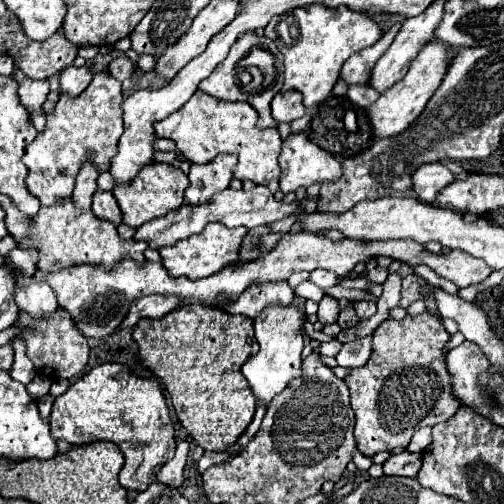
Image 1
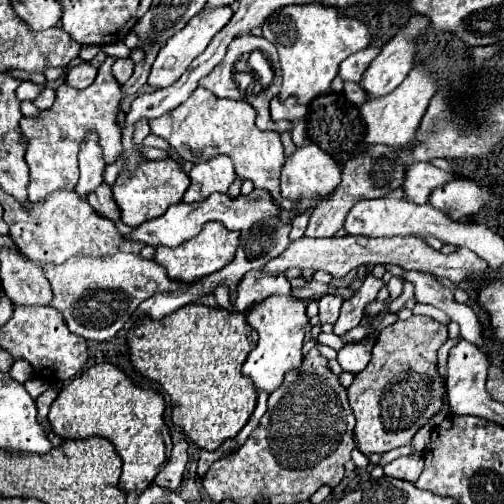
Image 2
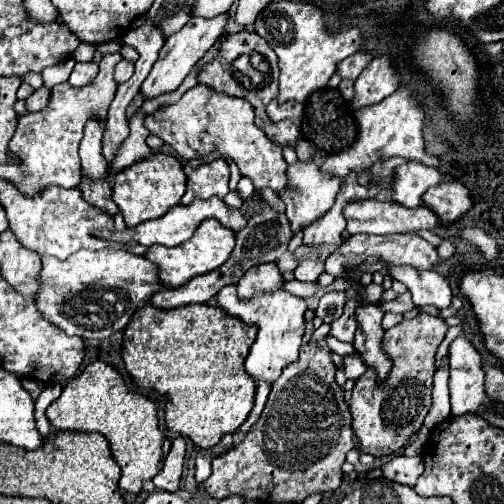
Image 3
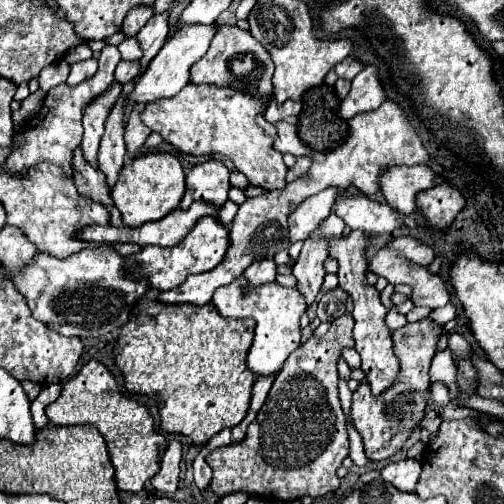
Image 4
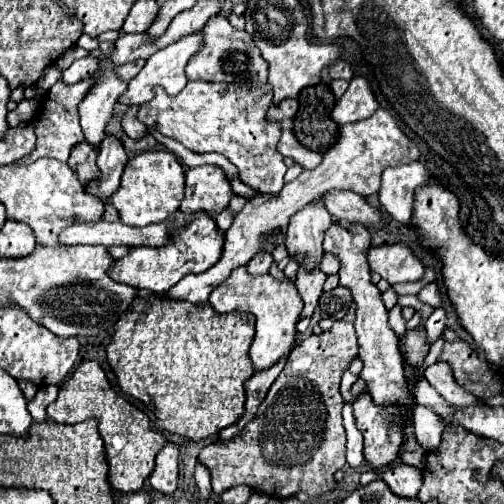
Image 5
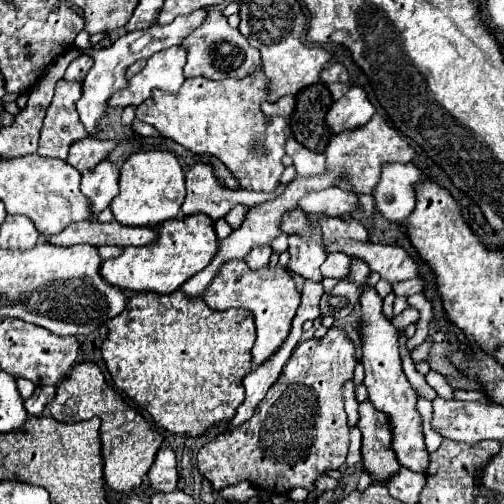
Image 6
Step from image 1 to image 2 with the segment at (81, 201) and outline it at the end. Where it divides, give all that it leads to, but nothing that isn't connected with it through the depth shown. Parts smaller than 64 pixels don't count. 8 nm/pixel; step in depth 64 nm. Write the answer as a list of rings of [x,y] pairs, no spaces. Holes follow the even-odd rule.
[[[88,136],[88,140],[84,140],[84,144],[80,146],[78,160],[80,160],[80,180],[76,184],[76,192],[82,200],[86,200],[88,194],[102,184],[102,172],[106,168],[100,156],[100,146],[96,144],[96,136]]]

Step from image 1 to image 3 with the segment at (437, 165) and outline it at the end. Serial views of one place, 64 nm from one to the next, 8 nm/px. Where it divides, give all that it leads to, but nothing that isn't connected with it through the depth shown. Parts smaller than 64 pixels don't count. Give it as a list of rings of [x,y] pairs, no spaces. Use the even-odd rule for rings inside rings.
[[[406,162],[400,168],[396,168],[396,182],[392,186],[392,200],[416,208],[422,206],[422,194],[438,186],[444,180],[444,174],[436,168],[424,166],[420,162]]]

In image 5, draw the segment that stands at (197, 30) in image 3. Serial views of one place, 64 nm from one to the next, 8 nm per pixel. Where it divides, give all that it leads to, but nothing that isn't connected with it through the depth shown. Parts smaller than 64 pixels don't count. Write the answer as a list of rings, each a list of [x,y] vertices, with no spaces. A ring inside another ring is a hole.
[[[198,30],[198,32],[192,32],[192,34],[184,36],[184,38],[180,38],[180,40],[174,42],[174,44],[170,44],[170,46],[158,50],[156,54],[152,54],[152,56],[146,60],[146,66],[144,66],[144,68],[138,72],[138,76],[128,84],[128,90],[120,96],[120,102],[122,102],[122,104],[128,104],[128,106],[132,106],[132,104],[140,106],[140,104],[144,104],[144,102],[150,102],[150,100],[154,98],[154,90],[156,90],[158,86],[162,86],[170,96],[176,96],[176,94],[186,86],[186,82],[188,82],[184,68],[186,68],[186,64],[190,62],[190,58],[196,56],[196,52],[200,52],[200,48],[204,48],[204,38],[202,38],[202,32]]]

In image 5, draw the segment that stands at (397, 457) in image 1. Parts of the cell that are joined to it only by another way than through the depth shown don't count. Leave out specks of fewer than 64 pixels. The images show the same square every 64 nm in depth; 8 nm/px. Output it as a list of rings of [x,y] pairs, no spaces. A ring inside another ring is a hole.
[[[404,462],[394,464],[394,466],[388,466],[382,472],[382,480],[398,496],[414,498],[418,494],[418,490],[420,490],[420,484],[422,484],[422,468],[414,468],[414,466],[404,464]]]

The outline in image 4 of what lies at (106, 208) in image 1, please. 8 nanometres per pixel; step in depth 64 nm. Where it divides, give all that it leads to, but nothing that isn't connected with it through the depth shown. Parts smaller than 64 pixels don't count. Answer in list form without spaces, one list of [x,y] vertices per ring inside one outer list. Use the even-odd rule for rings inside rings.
[[[76,148],[76,156],[74,156],[74,164],[76,168],[76,188],[80,192],[80,196],[90,198],[102,206],[106,206],[108,210],[114,208],[114,200],[110,198],[110,188],[106,184],[106,176],[100,170],[88,168],[88,164],[84,164],[84,158],[80,156],[80,148]]]

